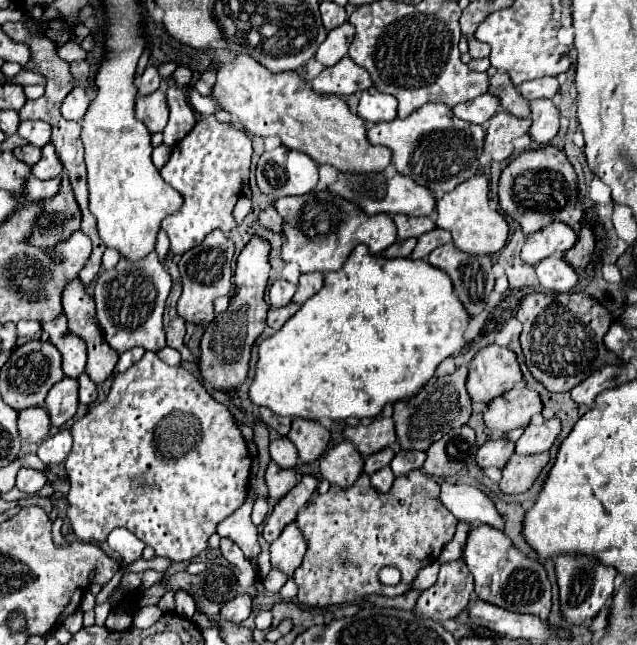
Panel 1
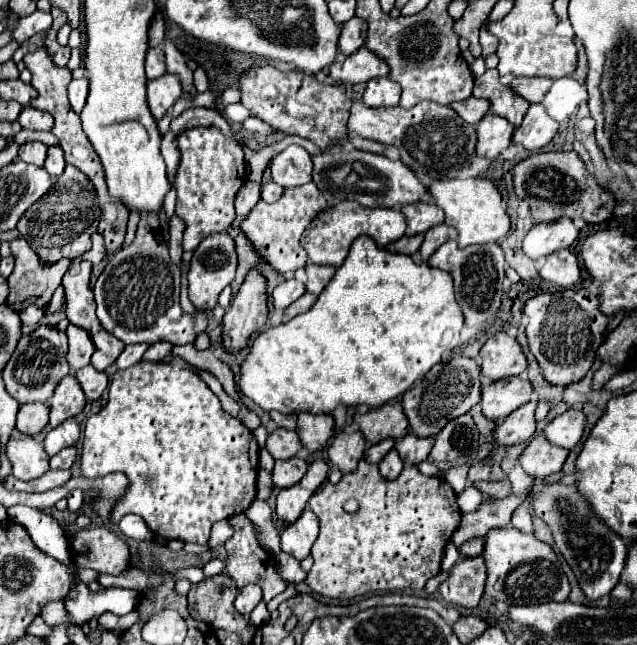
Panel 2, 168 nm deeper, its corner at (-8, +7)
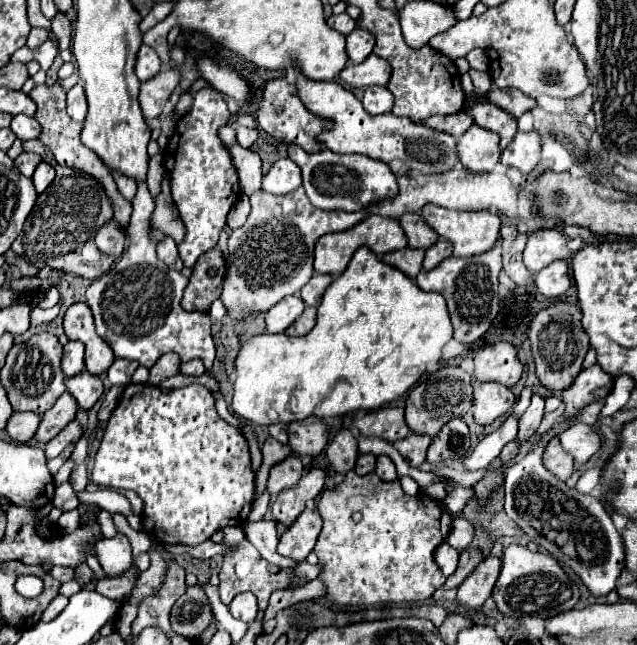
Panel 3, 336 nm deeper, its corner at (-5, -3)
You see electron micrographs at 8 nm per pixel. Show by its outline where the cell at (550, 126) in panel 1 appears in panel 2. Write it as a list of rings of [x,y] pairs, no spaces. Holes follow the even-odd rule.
[[[534,103],[530,105],[522,125],[514,131],[512,143],[522,145],[528,151],[538,151],[552,141],[556,131],[558,131],[558,123],[552,117],[548,117],[546,109],[540,103]]]

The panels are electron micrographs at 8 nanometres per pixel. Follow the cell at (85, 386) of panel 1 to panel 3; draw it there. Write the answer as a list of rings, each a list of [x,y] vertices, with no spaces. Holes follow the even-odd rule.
[[[87,371],[75,375],[75,377],[69,377],[65,379],[65,385],[67,385],[67,391],[77,399],[79,407],[81,409],[91,409],[103,395],[103,383],[99,377],[93,377],[89,375]]]

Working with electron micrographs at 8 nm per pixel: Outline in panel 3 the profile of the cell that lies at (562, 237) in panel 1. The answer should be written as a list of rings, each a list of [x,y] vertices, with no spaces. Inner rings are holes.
[[[539,229],[527,237],[523,263],[531,273],[541,271],[551,261],[567,257],[569,257],[567,237],[559,229]]]

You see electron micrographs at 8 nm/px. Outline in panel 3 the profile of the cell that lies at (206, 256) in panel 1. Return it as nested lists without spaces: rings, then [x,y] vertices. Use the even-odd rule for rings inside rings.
[[[215,247],[203,253],[193,267],[189,285],[185,287],[185,293],[181,299],[183,309],[207,313],[211,303],[221,297],[225,275],[227,275],[227,265],[221,251]]]

